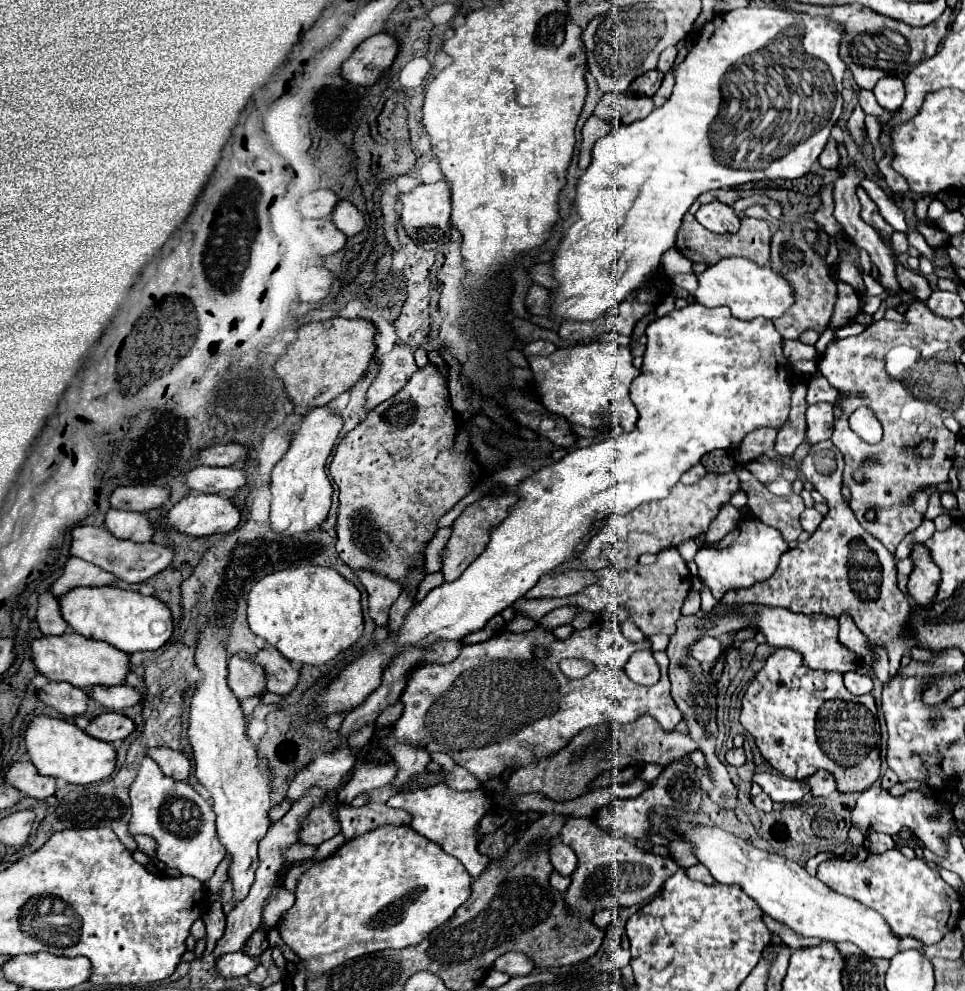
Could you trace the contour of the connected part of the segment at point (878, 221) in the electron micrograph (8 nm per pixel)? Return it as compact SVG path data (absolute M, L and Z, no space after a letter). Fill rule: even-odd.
M862 187L856 189L856 195L858 195L860 203L862 203L862 219L864 219L868 225L872 225L884 239L890 239L890 235L894 233L894 229L892 229L892 225L880 215L876 203L868 197L868 193L866 193Z

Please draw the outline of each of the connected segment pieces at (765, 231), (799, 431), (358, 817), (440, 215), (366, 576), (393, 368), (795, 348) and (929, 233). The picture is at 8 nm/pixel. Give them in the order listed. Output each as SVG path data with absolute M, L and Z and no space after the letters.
M692 213L684 215L682 227L676 237L676 247L678 251L692 263L704 263L704 265L714 265L720 259L726 257L746 257L750 261L756 261L756 265L766 265L770 261L770 227L766 221L744 217L740 221L740 231L732 235L716 235L708 229L704 229Z
M796 383L792 391L792 411L788 423L778 431L776 437L776 453L778 455L792 455L794 449L806 437L806 383Z
M368 803L360 809L351 805L340 806L337 814L341 833L347 840L382 825L408 825L412 819L406 809L392 809L386 803Z
M438 181L432 185L418 185L408 193L402 193L398 197L398 203L402 207L400 211L400 221L402 227L406 229L408 237L422 249L436 249L444 245L450 239L448 231L448 215L450 215L450 189L446 181Z
M358 569L358 579L368 591L368 613L376 625L388 623L388 609L402 591L402 585L372 569Z
M396 343L392 351L380 357L380 371L366 393L366 411L372 411L382 401L396 395L416 369L412 347L408 343Z
M786 341L784 343L784 355L796 363L798 359L816 359L818 351L812 345L804 345L802 341Z
M922 225L922 227L918 227L918 231L924 235L924 239L928 241L928 245L930 247L940 247L940 245L944 245L946 241L948 241L948 235L944 233L944 231L940 231L940 229L936 229L936 227L928 227L928 225Z

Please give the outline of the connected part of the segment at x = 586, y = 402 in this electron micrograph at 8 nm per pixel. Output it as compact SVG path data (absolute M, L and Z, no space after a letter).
M594 341L588 343L584 347L572 347L572 349L556 349L552 355L548 357L530 357L530 369L534 373L534 385L536 391L540 395L542 405L556 415L566 417L568 421L576 423L576 425L584 425L584 427L594 427L596 419L599 419L599 426L593 429L602 427L608 420L603 410L608 410L608 413L618 413L622 417L622 427L624 431L632 431L636 421L638 421L638 411L634 407L634 403L630 401L630 383L634 377L640 375L640 371L632 365L632 355L628 347L620 347L616 343L610 341Z

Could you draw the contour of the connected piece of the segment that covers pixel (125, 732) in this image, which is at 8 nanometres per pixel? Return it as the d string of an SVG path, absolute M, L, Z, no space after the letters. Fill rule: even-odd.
M102 713L90 721L90 725L84 729L90 737L94 739L104 739L104 741L116 741L124 739L134 731L132 719L120 713Z

